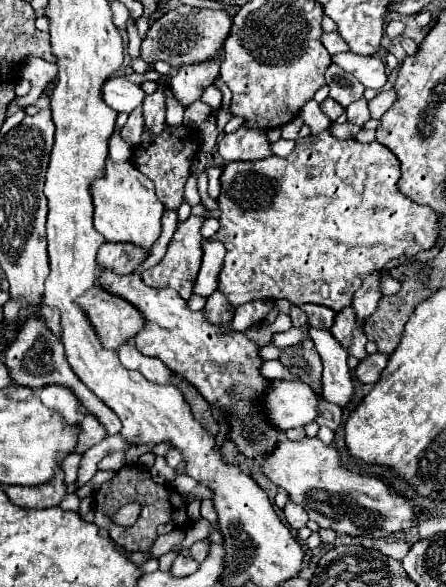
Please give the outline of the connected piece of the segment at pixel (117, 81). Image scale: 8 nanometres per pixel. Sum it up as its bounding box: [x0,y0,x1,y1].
[103,77,145,113]

